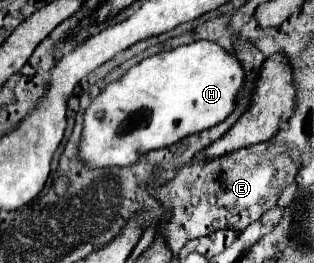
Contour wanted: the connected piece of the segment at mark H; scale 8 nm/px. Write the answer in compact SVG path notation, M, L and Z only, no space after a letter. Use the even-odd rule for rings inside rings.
M198 40L144 58L140 64L130 68L120 80L108 84L88 106L84 114L80 158L94 168L128 166L134 164L144 152L150 152L154 148L166 148L190 134L208 130L234 112L238 94L244 86L244 78L246 72L238 58L210 40Z

